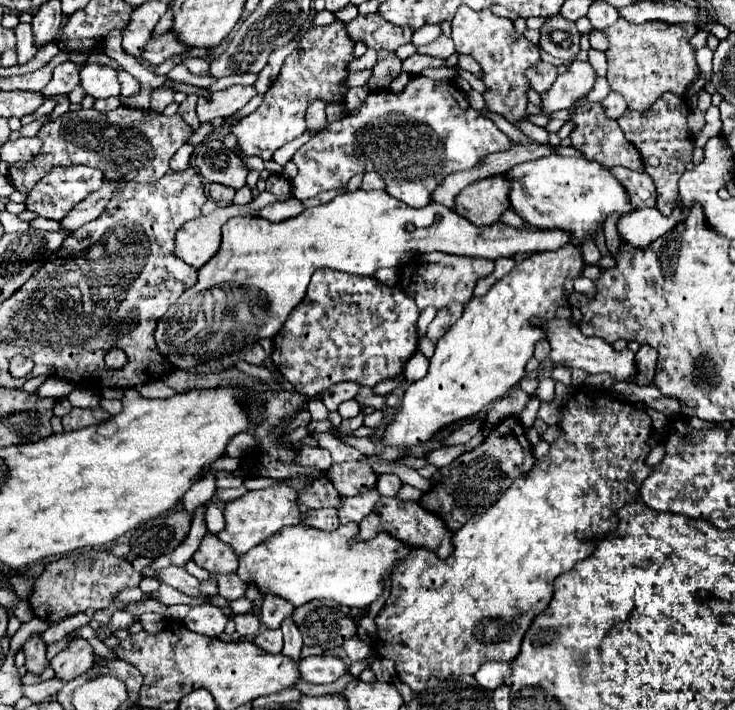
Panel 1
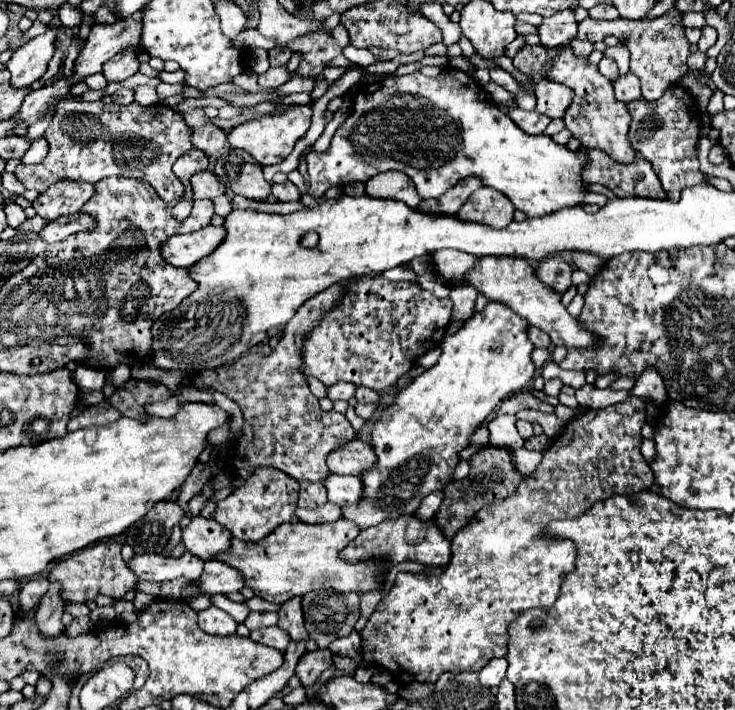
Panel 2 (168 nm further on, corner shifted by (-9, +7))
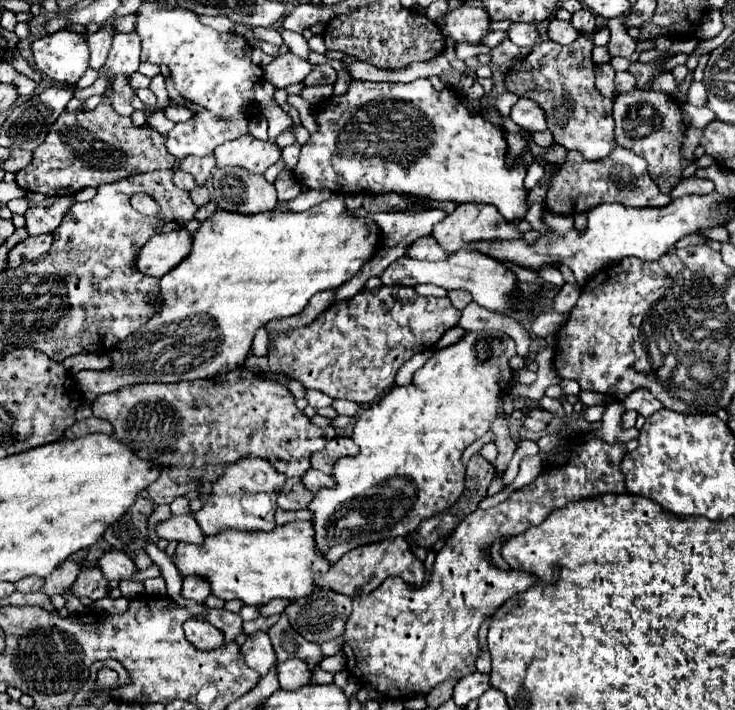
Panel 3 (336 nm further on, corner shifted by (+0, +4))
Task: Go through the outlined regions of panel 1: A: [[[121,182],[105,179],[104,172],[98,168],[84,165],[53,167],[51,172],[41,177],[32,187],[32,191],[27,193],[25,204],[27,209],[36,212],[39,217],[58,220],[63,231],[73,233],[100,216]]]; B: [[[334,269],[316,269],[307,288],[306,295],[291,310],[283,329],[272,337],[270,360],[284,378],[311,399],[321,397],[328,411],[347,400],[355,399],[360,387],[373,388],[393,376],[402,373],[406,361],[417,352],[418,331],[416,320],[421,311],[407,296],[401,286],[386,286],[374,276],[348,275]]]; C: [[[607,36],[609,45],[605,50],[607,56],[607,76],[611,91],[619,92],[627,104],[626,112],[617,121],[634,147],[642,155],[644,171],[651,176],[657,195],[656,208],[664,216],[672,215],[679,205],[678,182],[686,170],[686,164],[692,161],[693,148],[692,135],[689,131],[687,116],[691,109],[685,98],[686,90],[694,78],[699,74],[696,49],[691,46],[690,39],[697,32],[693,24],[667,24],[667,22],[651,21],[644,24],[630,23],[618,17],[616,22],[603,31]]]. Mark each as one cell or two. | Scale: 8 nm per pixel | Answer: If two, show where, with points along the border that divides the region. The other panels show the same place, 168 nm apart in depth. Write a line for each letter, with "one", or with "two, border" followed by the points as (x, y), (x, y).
A: two, border (105, 179), (98, 189), (95, 189), (82, 199), (61, 221)
B: two, border (361, 386), (351, 380), (340, 381), (328, 387), (320, 396)
C: two, border (684, 97), (668, 91), (645, 111), (638, 112), (627, 109)

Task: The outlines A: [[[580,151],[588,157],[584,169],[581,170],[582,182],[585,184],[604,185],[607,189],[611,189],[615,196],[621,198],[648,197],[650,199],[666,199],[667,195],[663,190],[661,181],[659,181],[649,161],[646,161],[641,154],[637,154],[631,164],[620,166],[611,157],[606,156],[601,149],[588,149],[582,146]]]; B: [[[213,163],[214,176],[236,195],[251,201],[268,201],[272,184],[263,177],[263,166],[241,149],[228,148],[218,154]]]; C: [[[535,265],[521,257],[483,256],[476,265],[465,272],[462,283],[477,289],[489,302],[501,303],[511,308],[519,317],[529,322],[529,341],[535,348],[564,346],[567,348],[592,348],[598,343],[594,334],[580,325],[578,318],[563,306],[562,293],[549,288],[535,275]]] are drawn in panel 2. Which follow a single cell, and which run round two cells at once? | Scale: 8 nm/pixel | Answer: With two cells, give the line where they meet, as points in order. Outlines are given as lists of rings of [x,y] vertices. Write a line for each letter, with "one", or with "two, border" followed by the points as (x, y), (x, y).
A: one
B: one
C: two, border (530, 326), (540, 328), (553, 345)

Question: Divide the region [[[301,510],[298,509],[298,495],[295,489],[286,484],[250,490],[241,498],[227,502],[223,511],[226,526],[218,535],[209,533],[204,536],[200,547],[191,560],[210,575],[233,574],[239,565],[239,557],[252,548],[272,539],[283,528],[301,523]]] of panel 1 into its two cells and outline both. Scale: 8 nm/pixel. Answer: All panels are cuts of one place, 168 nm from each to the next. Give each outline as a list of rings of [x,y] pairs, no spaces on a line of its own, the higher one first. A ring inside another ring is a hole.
[[[286,484],[250,490],[241,498],[227,502],[223,511],[226,526],[217,537],[232,548],[238,557],[252,548],[272,539],[283,528],[297,526],[301,523],[301,510],[298,509],[298,495],[295,489]]]
[[[212,533],[204,536],[200,547],[191,560],[200,568],[210,572],[210,575],[216,575],[216,577],[235,573],[237,565],[239,565],[238,555]]]

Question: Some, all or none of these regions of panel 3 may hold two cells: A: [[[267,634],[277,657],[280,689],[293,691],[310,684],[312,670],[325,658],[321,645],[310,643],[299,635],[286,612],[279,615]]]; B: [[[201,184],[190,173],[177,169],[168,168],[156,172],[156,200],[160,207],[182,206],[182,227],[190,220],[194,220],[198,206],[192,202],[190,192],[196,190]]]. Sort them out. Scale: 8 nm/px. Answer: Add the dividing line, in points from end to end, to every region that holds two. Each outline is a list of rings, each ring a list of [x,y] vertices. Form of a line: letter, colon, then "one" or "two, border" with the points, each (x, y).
A: two, border (277, 662), (290, 657), (298, 657), (311, 670)
B: two, border (176, 168), (172, 174), (173, 183), (189, 193)

